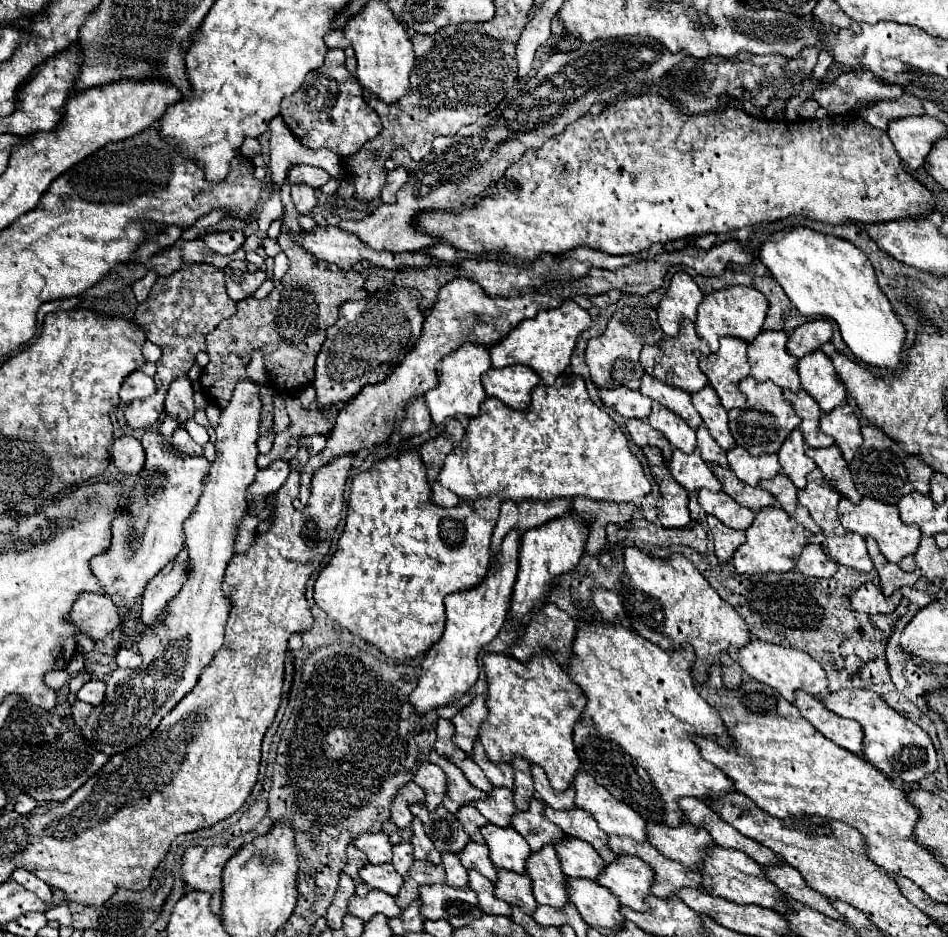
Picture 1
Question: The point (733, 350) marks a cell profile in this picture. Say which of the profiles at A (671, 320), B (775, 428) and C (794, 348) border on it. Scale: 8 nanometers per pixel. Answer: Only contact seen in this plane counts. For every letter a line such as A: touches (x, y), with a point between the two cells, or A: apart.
A: apart
B: touches (743, 393)
C: apart

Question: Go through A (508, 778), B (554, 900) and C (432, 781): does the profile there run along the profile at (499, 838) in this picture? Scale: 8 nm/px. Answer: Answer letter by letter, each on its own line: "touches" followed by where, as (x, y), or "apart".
A: apart
B: touches (526, 862)
C: apart

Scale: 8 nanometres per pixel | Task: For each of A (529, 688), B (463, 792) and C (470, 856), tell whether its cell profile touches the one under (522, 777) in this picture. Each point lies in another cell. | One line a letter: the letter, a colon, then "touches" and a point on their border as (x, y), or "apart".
A: touches (522, 758)
B: apart
C: apart

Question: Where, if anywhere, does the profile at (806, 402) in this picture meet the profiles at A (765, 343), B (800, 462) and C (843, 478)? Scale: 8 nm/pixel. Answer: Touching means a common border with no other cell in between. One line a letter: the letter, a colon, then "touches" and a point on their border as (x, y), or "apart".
A: touches (791, 390)
B: touches (802, 436)
C: touches (820, 447)

